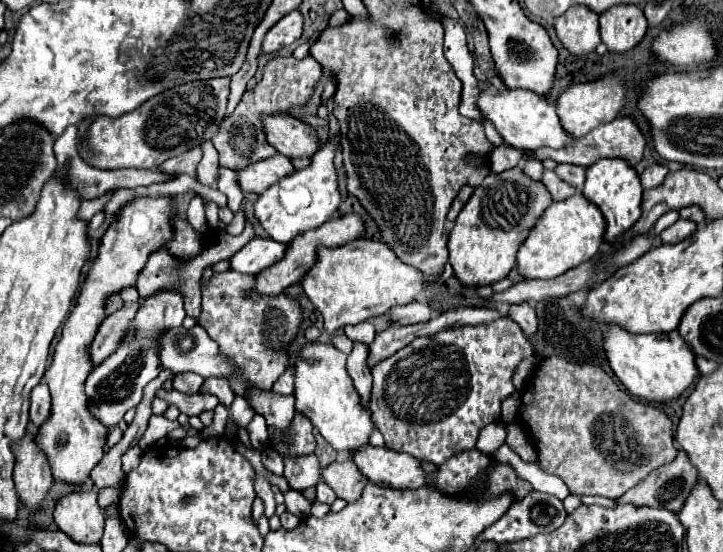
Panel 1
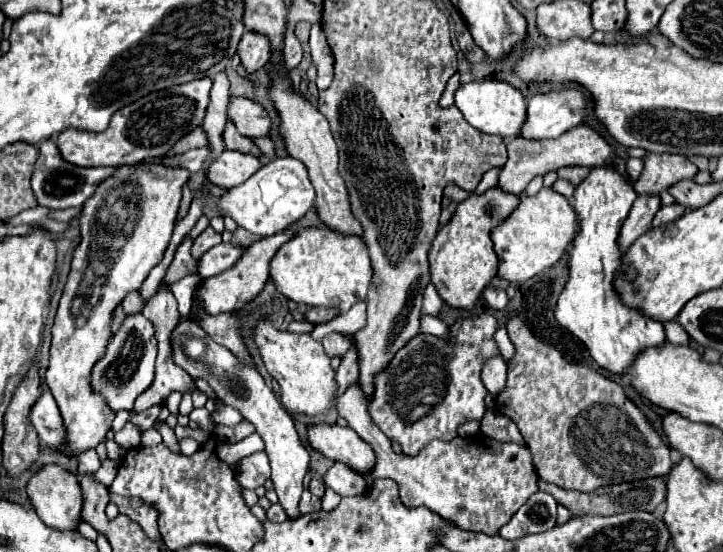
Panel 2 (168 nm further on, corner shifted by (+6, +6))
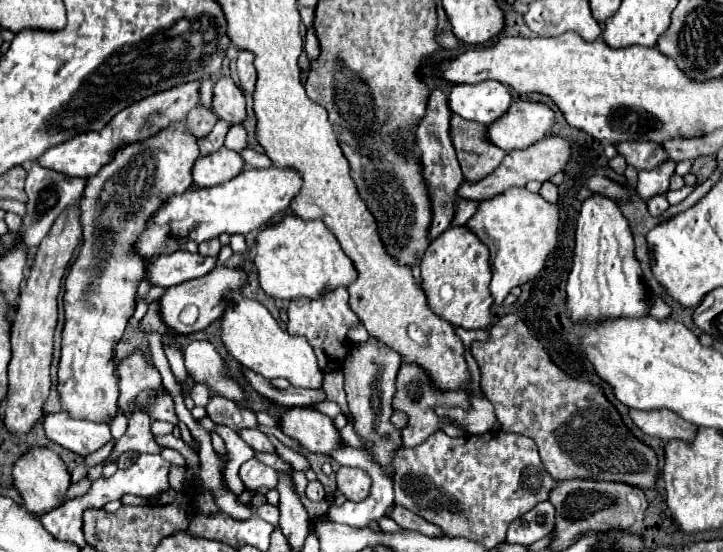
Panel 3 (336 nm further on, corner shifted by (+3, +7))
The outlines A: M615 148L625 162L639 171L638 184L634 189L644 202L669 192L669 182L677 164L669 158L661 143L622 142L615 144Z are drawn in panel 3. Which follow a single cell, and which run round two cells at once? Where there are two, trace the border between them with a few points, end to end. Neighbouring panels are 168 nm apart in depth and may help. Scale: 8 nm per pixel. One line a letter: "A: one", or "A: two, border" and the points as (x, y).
A: two, border (670, 159), (651, 169), (641, 169), (639, 171)

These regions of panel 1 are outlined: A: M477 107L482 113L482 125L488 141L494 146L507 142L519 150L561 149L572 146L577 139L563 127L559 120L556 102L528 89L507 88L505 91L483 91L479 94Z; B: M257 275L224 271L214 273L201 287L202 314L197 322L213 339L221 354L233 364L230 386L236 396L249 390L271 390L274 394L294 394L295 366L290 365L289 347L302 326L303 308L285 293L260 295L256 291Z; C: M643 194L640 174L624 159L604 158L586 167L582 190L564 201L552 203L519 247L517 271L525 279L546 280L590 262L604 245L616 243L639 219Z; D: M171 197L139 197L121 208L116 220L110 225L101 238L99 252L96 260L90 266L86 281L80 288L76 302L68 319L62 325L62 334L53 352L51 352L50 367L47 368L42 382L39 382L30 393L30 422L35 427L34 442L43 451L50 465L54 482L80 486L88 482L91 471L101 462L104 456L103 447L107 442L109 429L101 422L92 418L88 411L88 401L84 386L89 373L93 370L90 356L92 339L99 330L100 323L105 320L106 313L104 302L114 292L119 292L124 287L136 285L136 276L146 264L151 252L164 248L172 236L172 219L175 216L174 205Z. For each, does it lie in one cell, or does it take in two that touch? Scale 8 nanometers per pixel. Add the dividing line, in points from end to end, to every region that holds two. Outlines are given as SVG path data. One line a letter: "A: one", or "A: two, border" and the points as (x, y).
A: two, border (482, 118), (485, 117), (492, 123), (504, 141)
B: two, border (289, 364), (270, 387), (271, 389)
C: two, border (581, 191), (604, 216), (605, 234), (603, 241), (605, 244)
D: two, border (43, 380), (50, 395), (50, 411), (46, 419), (35, 428)

